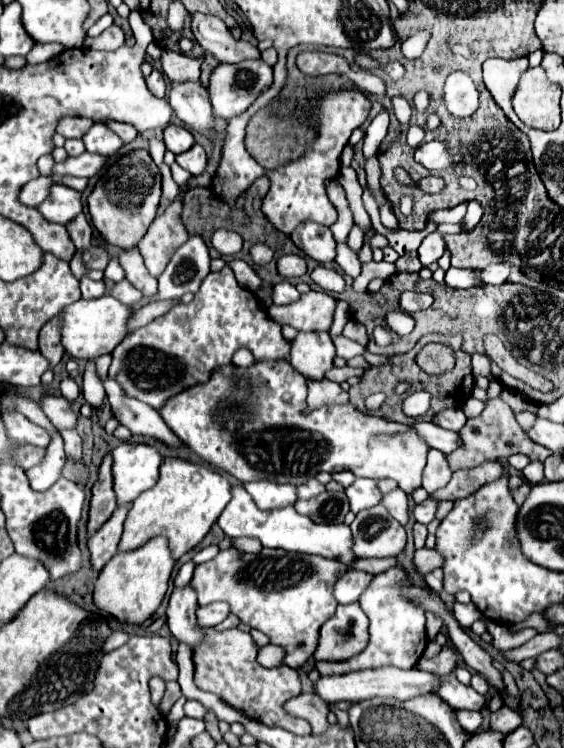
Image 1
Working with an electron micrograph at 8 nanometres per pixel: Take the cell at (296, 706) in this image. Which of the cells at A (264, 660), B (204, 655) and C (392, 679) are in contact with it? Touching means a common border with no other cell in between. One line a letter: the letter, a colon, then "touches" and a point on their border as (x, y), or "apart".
A: apart
B: touches (294, 715)
C: touches (322, 699)

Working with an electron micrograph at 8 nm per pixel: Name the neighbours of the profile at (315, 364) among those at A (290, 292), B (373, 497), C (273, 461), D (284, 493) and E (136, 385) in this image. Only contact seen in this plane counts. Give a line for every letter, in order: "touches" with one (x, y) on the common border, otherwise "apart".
A: apart
B: apart
C: touches (296, 369)
D: apart
E: touches (289, 350)

